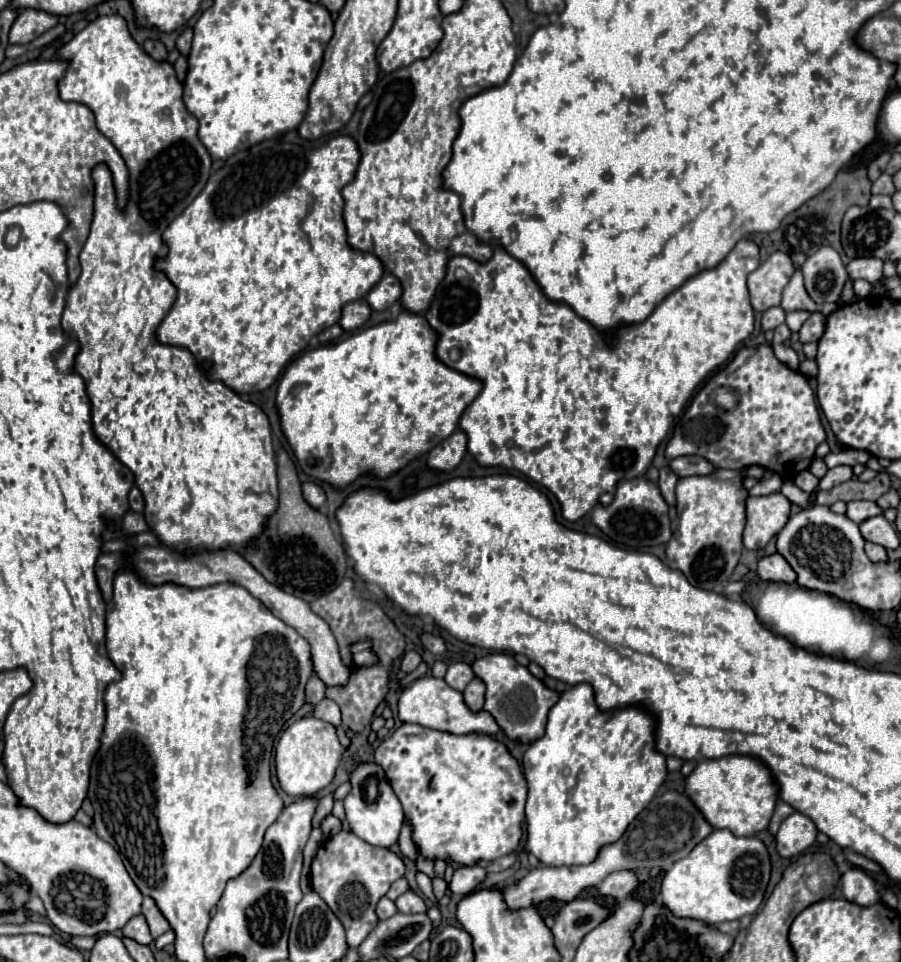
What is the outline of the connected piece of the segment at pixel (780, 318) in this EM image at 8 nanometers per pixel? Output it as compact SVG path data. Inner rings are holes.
M770 307L768 311L764 311L762 315L762 329L776 329L778 325L784 323L784 317L786 317L786 311L782 307Z

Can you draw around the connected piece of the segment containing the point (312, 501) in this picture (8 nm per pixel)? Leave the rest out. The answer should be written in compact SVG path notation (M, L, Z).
M304 483L302 485L302 493L304 493L304 499L308 501L308 505L312 509L322 509L324 507L326 495L324 495L320 485L316 485L316 483Z

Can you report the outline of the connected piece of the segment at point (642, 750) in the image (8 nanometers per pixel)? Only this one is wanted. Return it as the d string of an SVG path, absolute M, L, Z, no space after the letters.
M580 683L562 693L560 701L550 709L546 733L528 747L522 769L528 783L526 849L544 865L570 867L592 863L604 845L624 835L626 827L664 783L666 757L654 749L654 719L650 713L640 707L602 712L594 703L592 687Z

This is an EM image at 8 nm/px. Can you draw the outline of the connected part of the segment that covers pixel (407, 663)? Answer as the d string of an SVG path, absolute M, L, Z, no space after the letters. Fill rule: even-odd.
M406 651L402 655L402 661L400 661L400 669L404 673L412 673L418 665L422 662L422 656L418 651Z

